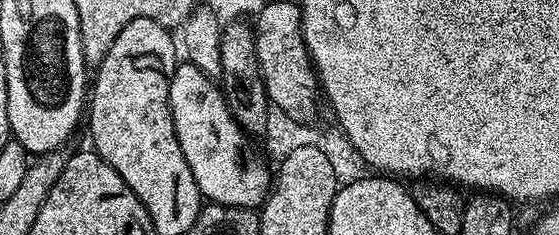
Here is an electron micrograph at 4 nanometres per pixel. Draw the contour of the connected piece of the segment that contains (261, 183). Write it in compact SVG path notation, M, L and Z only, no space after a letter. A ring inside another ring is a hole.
M179 63L171 75L169 105L181 153L185 153L185 161L189 161L200 196L230 207L258 208L271 189L273 171L267 168L268 160L255 152L251 144L254 142L247 132L242 131L231 116L222 90L205 73L201 73L201 69Z

